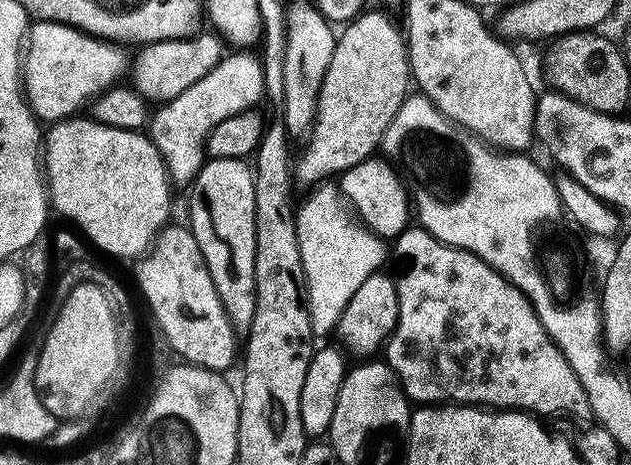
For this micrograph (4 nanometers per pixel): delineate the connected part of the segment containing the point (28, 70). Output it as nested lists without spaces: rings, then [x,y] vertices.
[[[40,20],[38,22],[32,23],[29,28],[29,47],[25,52],[25,91],[27,93],[27,101],[31,103],[31,108],[35,111],[35,116],[44,125],[50,126],[53,124],[60,124],[63,120],[70,120],[72,118],[78,117],[79,112],[88,107],[96,98],[103,95],[104,92],[111,91],[112,88],[116,87],[120,83],[119,80],[128,75],[129,72],[129,56],[127,60],[128,49],[126,47],[112,44],[110,40],[98,40],[96,36],[91,36],[88,32],[82,32],[79,28],[70,28],[64,24],[58,24],[57,22],[49,22],[48,20]]]

